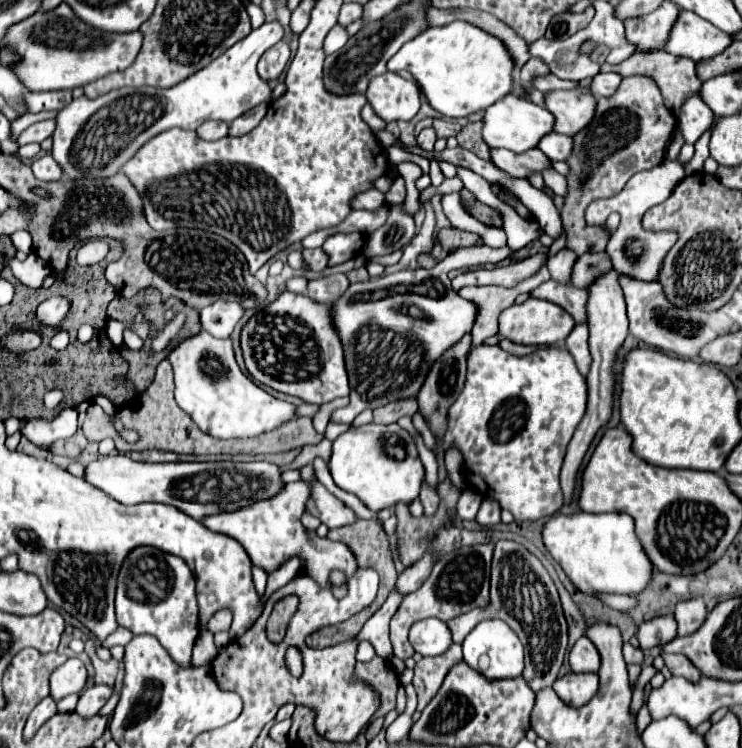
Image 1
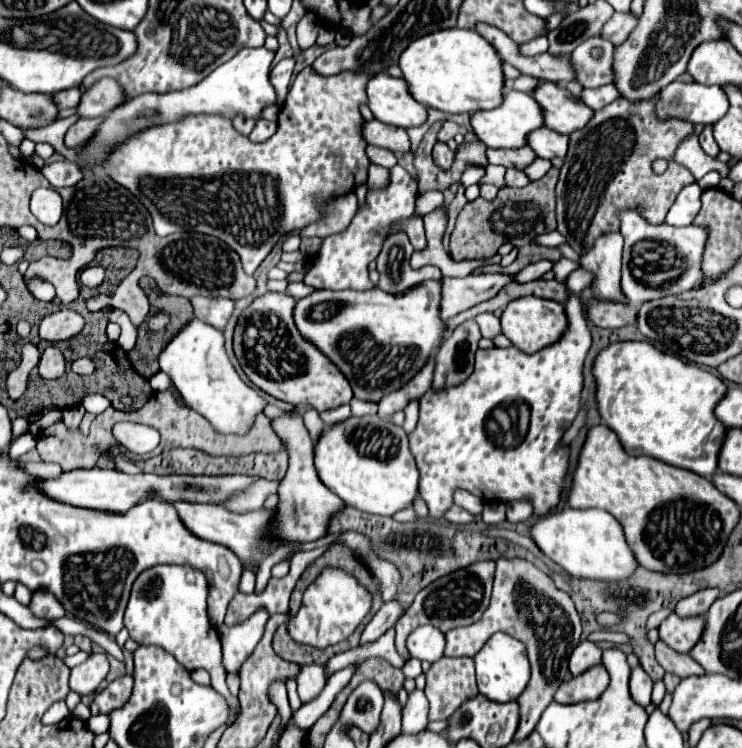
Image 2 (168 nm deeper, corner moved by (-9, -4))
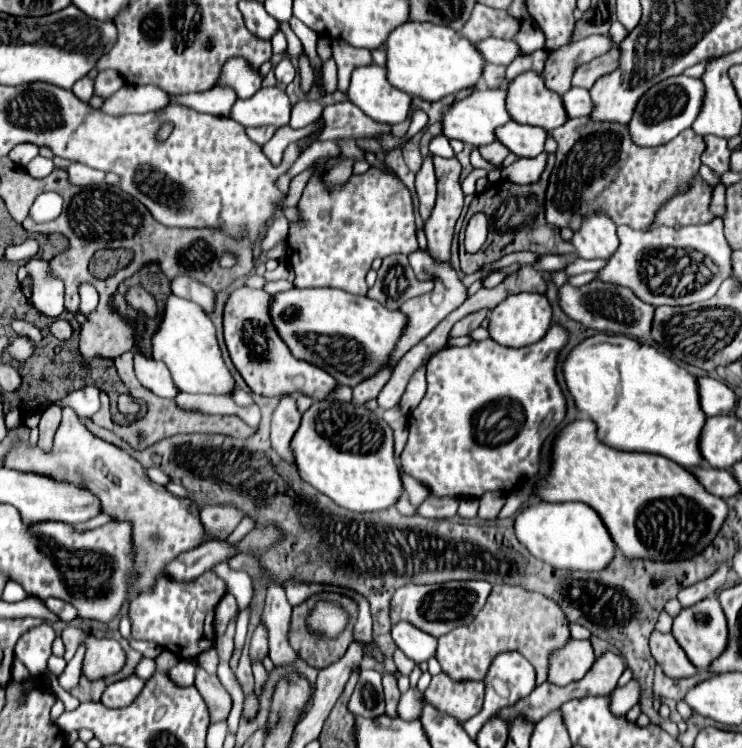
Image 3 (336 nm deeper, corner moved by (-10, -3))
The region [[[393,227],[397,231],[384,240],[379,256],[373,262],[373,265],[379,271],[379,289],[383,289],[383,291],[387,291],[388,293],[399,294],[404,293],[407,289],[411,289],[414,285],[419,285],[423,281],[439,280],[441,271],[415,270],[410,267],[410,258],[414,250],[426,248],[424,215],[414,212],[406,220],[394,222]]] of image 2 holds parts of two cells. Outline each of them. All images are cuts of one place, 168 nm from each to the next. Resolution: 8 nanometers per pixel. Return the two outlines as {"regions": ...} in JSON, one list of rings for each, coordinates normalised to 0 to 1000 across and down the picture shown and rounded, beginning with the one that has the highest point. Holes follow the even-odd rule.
{"regions":[[[[558,283],[554,286],[554,290],[547,291],[547,294],[531,297],[530,303],[542,306],[544,311],[549,311],[558,334],[574,332],[571,287]]],[[[535,306],[518,321],[511,342],[503,350],[511,362],[511,386],[538,393],[570,376],[592,374],[594,362],[559,361],[553,357],[557,337],[554,321],[542,306]]]]}

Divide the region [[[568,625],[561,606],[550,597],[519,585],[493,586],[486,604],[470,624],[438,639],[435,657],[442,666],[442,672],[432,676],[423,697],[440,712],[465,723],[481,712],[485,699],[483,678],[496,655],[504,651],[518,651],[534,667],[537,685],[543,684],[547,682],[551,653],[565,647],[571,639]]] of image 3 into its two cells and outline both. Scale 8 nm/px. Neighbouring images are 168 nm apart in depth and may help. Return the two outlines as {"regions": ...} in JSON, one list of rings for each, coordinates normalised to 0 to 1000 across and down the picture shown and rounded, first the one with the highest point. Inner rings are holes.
{"regions":[[[[668,782],[633,834],[590,854],[586,878],[596,897],[612,910],[651,910],[668,876],[698,870],[720,892],[721,910],[726,916],[737,912],[743,873],[761,865],[770,854],[765,836],[756,810],[741,798],[699,782]]],[[[598,897],[582,904],[570,932],[620,967],[646,956],[654,934],[652,910],[612,910]]]]}

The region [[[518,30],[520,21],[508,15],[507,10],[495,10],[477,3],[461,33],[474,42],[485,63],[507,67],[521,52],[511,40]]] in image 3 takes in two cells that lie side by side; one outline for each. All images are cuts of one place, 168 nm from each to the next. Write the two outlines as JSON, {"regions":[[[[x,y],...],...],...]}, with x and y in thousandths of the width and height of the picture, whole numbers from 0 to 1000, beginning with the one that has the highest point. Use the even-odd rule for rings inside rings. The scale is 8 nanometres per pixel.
{"regions":[[[[643,4],[621,44],[633,56],[646,56],[658,49],[687,53],[698,40],[701,28],[685,20],[683,13],[667,13]]],[[[658,49],[639,56],[637,60],[651,74],[654,84],[679,90],[683,90],[702,70],[701,63],[689,52]]]]}

